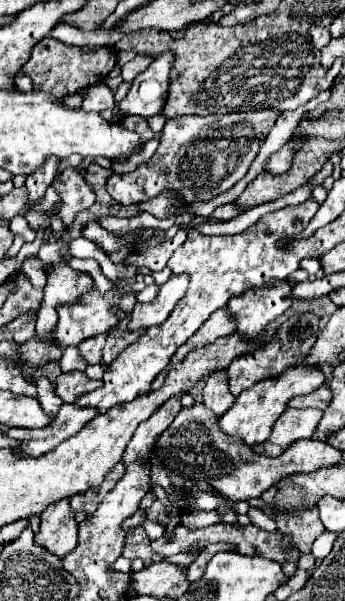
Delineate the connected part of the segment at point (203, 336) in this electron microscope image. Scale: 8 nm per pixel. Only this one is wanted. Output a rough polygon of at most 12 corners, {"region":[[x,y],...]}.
{"region":[[226,308],[214,312],[192,336],[194,350],[234,332]]}

